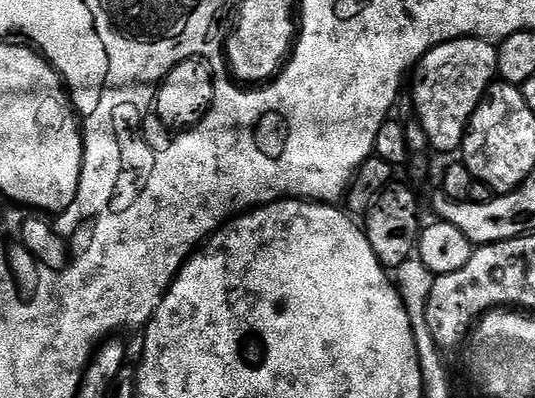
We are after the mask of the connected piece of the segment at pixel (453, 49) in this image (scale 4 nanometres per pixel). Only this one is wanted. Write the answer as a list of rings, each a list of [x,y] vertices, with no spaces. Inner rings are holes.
[[[466,36],[430,48],[414,69],[415,85],[409,89],[415,103],[414,115],[427,135],[427,143],[439,152],[458,153],[467,136],[467,124],[483,101],[483,95],[496,83],[499,71],[499,49],[490,40]]]

